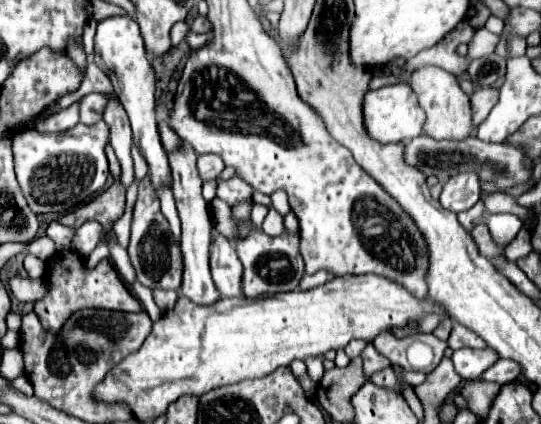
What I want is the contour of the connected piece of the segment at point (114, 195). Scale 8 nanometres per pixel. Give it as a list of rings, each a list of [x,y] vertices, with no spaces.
[[[114,182],[102,194],[94,196],[88,204],[78,206],[72,212],[60,216],[58,222],[70,228],[80,228],[86,220],[96,220],[102,224],[102,228],[112,228],[114,222],[124,214],[124,202],[126,192],[118,182]]]

